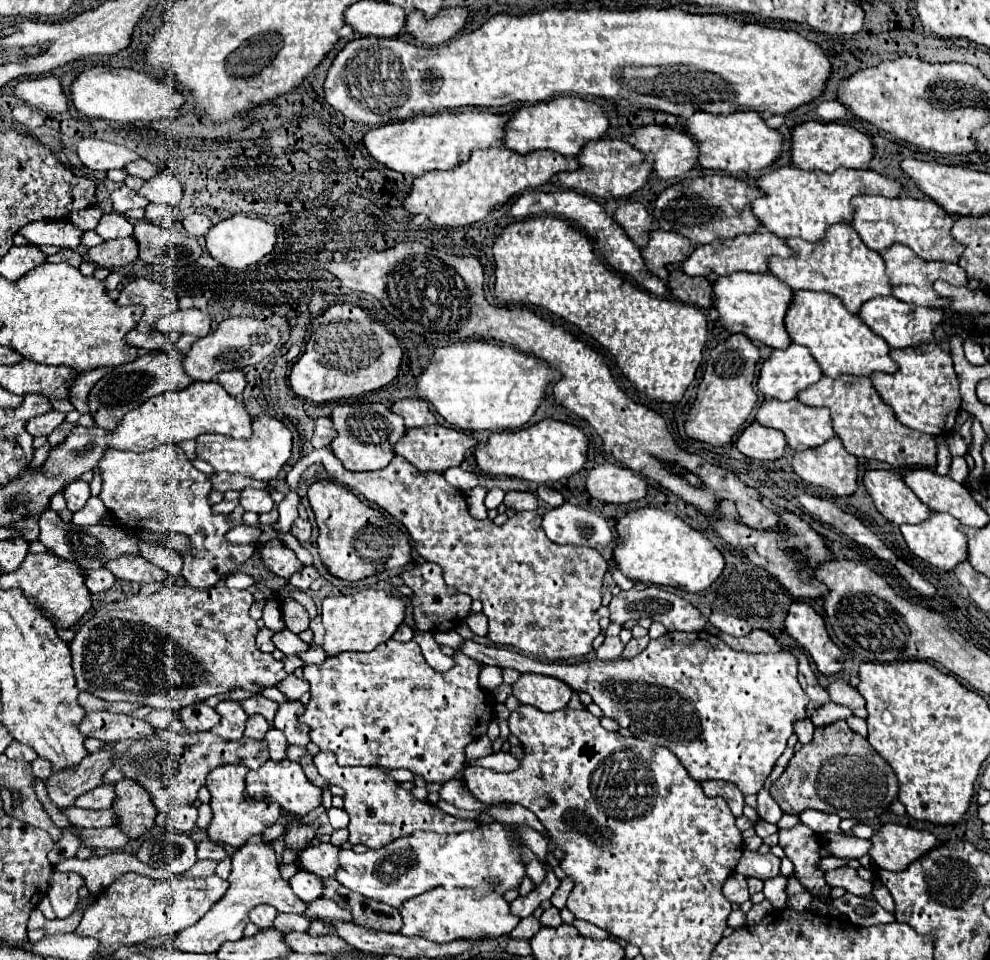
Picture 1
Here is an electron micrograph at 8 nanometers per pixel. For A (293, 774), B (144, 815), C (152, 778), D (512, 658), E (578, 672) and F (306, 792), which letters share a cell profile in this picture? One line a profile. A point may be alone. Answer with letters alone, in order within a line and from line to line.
A F
B
C
D E

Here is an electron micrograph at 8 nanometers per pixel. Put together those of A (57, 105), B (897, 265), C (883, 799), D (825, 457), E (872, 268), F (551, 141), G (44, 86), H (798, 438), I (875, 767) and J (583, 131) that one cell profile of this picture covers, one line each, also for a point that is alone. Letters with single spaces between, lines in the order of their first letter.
A G
B
C I
D
E
F J
H

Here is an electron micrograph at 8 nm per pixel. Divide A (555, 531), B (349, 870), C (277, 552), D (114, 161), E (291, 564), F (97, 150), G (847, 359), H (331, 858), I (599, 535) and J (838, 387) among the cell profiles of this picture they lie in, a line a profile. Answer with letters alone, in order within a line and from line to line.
A I
B
C E
D F
G
H
J

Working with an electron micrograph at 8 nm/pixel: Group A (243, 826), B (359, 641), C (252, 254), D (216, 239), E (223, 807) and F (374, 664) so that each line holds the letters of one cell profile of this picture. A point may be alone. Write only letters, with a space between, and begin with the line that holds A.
A E
B
C D
F

